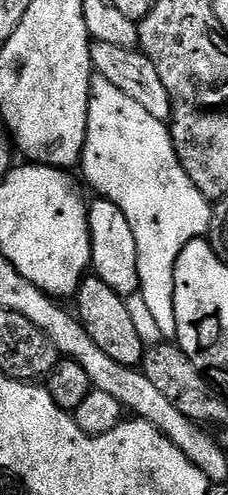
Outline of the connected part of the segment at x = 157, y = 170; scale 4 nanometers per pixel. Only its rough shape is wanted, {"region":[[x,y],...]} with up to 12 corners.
{"region":[[90,87],[80,170],[128,217],[139,292],[177,340],[174,266],[211,200],[169,126]]}

